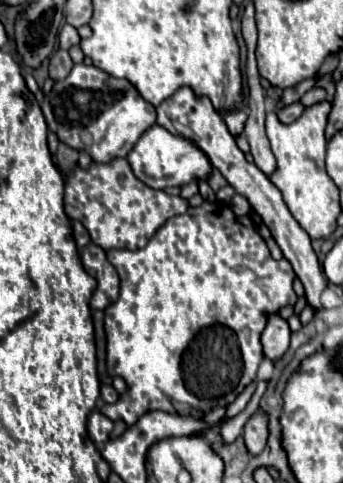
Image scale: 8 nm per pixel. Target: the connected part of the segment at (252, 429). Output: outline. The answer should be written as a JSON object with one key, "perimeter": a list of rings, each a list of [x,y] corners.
{"perimeter":[[[258,410],[256,414],[252,414],[244,426],[242,436],[250,454],[262,452],[268,440],[268,414],[264,414],[264,410]]]}

